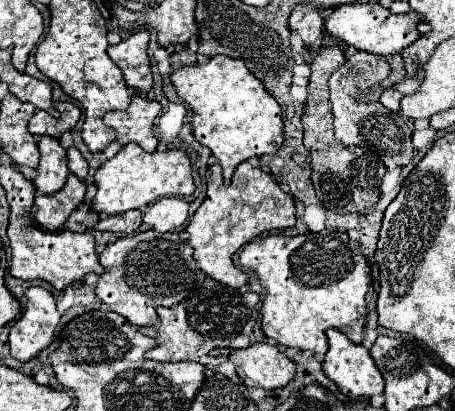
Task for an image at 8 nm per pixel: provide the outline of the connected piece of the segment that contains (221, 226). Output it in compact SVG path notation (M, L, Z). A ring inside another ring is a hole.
M248 161L236 168L232 183L226 187L222 181L216 181L216 165L210 165L206 171L208 195L204 203L192 215L186 231L190 235L188 243L194 249L194 259L198 267L214 281L238 289L246 285L248 275L238 271L232 263L232 255L250 239L258 237L264 231L294 227L296 223L296 205L292 195L280 191L278 183L264 173L262 169L252 167Z

